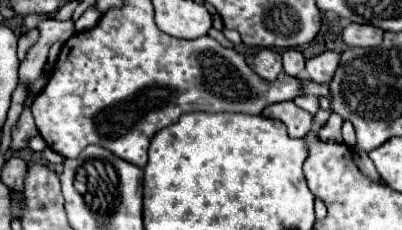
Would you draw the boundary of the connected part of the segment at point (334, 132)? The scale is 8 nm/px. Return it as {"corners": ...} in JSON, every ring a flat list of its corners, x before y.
{"corners":[[331,112,329,120,319,128,319,138,325,140,325,142,339,142,339,144,343,144,341,124,343,124,343,118,339,114]]}

